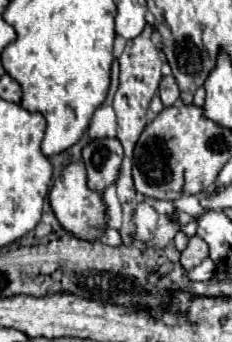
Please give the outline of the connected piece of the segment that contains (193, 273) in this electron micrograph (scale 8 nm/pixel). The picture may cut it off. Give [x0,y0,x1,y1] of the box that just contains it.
[188,257,216,280]

